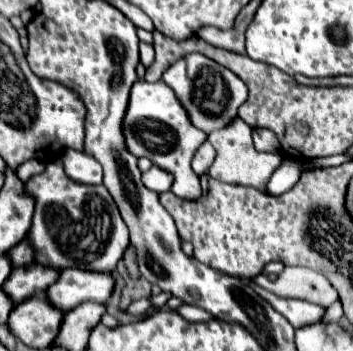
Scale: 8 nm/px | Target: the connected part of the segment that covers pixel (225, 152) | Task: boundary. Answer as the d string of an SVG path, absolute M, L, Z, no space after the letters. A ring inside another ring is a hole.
M235 118L235 122L231 122L231 126L223 128L223 130L215 130L209 134L209 142L215 146L217 150L217 158L215 162L209 166L207 174L215 180L227 182L227 184L241 184L241 186L253 186L257 190L263 190L263 186L267 184L269 176L277 170L277 166L281 164L282 157L277 152L257 152L253 148L253 140L251 140L251 128L241 120Z

